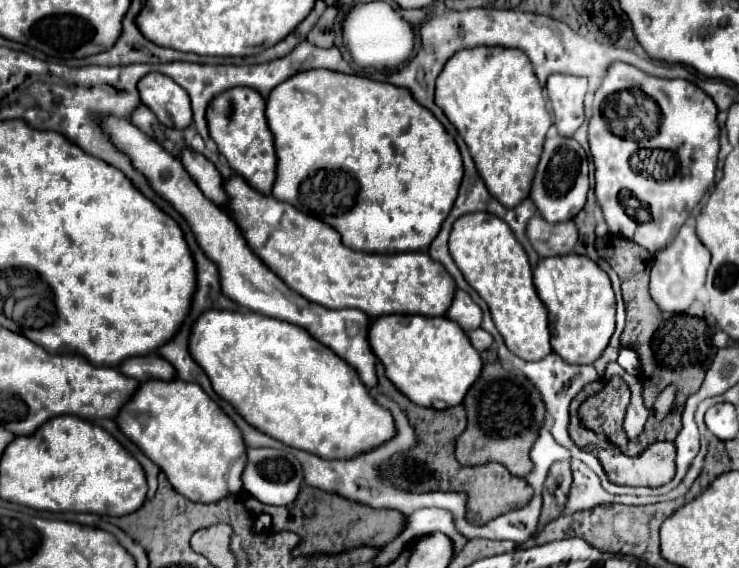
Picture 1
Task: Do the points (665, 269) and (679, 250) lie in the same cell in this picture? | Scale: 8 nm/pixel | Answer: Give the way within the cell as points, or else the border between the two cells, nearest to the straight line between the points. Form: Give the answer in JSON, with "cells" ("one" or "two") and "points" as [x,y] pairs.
{"cells":"one","points":[[668,258]]}

